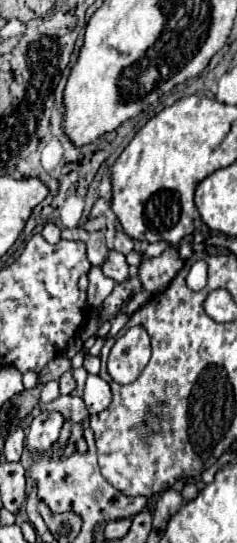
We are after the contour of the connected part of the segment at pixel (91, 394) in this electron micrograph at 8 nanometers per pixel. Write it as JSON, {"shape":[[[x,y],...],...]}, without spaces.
{"shape":[[[89,374],[87,384],[85,384],[83,402],[85,402],[87,410],[89,410],[89,414],[99,414],[99,412],[103,412],[103,410],[111,404],[109,384],[107,384],[103,378]]]}

